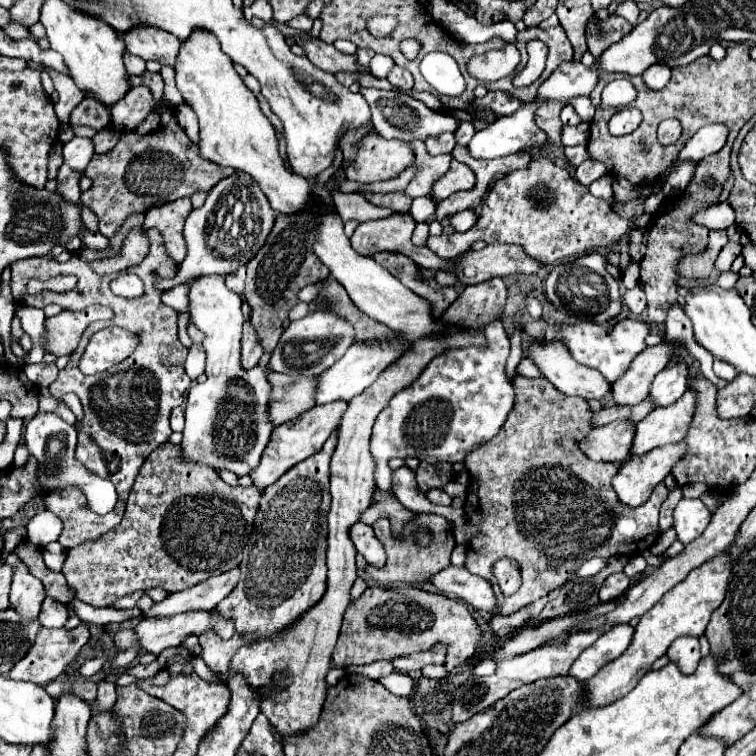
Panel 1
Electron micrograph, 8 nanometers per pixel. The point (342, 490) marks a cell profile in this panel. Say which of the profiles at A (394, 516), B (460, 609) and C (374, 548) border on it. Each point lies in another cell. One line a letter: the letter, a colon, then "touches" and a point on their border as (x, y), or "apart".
A: touches (365, 509)
B: touches (338, 634)
C: touches (350, 537)

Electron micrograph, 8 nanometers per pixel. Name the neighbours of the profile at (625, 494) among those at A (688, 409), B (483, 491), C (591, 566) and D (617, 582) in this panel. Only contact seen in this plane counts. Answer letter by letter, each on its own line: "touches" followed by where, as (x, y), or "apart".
A: touches (656, 447)
B: touches (622, 501)
C: apart
D: apart

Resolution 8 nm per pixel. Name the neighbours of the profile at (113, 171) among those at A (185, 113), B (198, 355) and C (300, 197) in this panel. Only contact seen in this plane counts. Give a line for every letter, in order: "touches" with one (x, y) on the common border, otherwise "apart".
A: touches (183, 129)
B: apart
C: touches (213, 161)

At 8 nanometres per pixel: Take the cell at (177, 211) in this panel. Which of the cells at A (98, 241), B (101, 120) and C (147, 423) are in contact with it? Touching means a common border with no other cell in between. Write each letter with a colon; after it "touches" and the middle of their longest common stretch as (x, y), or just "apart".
A: apart
B: apart
C: touches (163, 244)

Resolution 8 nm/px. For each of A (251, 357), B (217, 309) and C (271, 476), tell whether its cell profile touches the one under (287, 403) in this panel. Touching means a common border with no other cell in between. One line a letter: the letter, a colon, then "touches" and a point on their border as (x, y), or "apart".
A: apart
B: touches (270, 398)
C: touches (295, 417)

